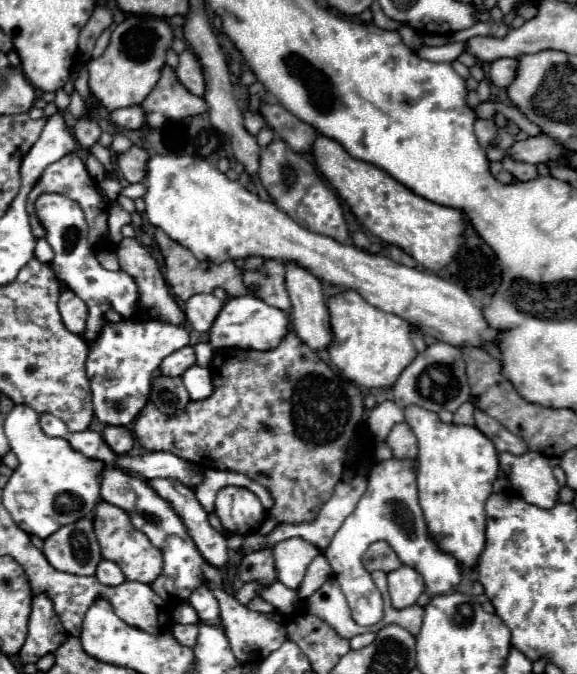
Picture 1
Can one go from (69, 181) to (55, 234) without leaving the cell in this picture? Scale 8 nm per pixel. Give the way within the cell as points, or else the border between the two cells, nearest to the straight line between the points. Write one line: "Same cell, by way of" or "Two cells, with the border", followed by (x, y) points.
Two cells, with the border (36, 202), (36, 199), (39, 199), (40, 195), (43, 194), (59, 193), (66, 195), (66, 197), (73, 199), (73, 202), (80, 205), (87, 224)

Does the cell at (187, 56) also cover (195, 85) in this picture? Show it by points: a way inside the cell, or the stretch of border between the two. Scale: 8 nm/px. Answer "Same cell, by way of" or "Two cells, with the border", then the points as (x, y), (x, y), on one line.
Same cell, by way of (182, 72)

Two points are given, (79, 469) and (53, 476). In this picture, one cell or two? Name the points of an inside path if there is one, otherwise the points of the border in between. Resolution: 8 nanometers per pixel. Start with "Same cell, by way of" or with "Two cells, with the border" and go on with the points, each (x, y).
Same cell, by way of (70, 482)

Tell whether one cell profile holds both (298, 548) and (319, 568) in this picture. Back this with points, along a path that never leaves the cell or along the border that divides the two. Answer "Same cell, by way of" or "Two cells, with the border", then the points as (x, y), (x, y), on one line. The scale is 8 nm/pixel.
Two cells, with the border (296, 590), (300, 586), (300, 583), (303, 583), (304, 575), (306, 575), (306, 571), (308, 570), (310, 563), (312, 563), (312, 561), (321, 552)

